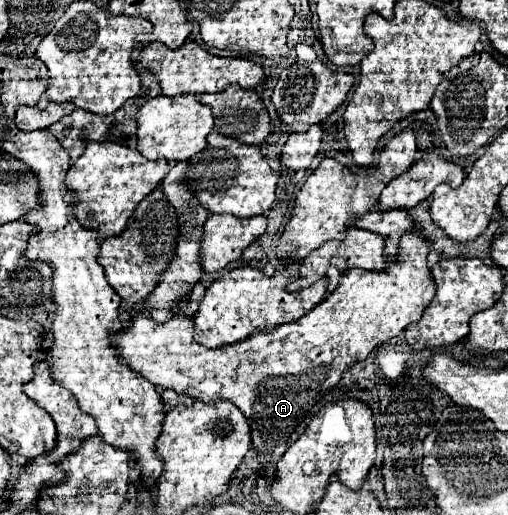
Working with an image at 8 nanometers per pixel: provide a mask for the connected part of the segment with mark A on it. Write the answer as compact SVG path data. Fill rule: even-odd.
M407 233L401 237L399 247L401 249L397 261L389 261L389 267L385 271L351 269L341 275L337 289L331 295L327 295L327 299L319 303L313 311L309 311L305 317L301 317L295 323L279 325L273 331L253 333L241 343L219 349L207 349L195 343L193 321L185 315L179 315L181 311L177 311L177 315L171 317L165 325L155 323L143 311L125 331L111 335L111 343L131 369L141 373L153 385L173 389L179 395L187 395L203 403L227 399L233 405L237 405L251 425L251 447L257 451L267 451L289 441L291 433L299 427L299 423L305 419L311 407L329 389L337 385L337 381L349 365L367 359L367 355L375 347L387 343L389 339L405 331L407 325L419 321L419 317L431 303L435 295L435 283L431 271L427 269L427 255L431 251L431 243L421 235Z

